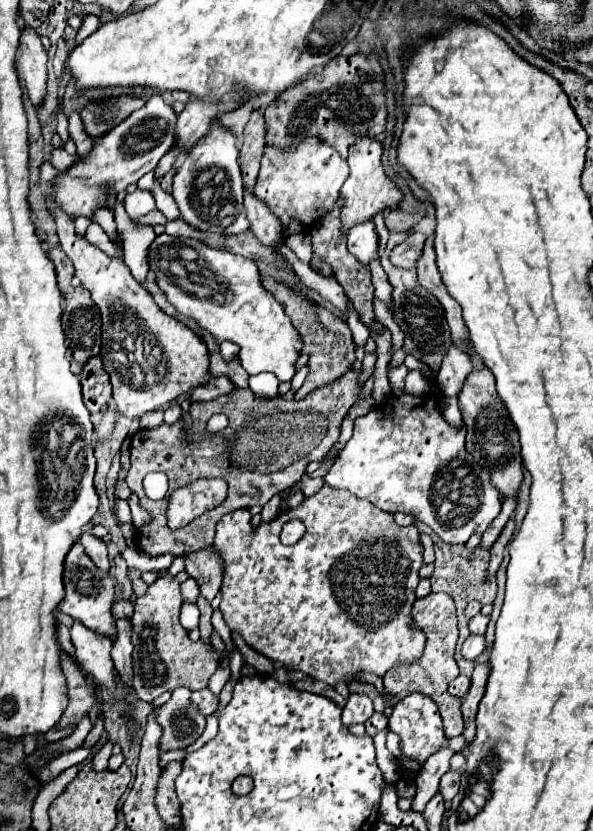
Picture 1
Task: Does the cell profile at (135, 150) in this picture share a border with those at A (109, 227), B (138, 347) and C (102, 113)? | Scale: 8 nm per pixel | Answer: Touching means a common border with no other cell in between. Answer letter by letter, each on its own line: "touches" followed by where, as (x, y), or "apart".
A: touches (101, 225)
B: touches (102, 250)
C: touches (121, 122)

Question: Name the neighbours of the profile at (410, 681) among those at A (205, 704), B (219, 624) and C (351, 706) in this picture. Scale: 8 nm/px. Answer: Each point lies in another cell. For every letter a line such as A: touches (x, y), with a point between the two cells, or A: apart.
A: apart
B: apart
C: apart

